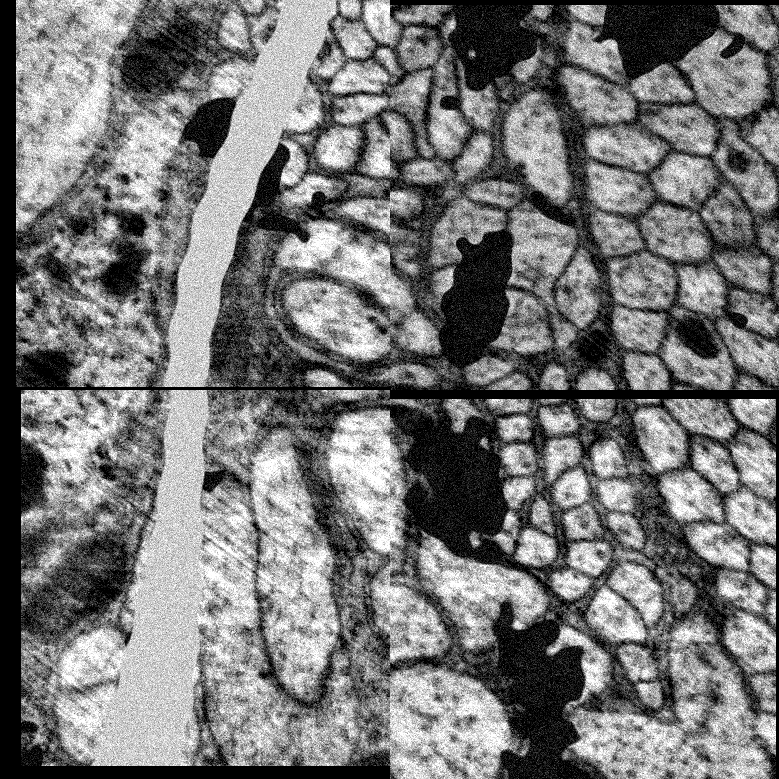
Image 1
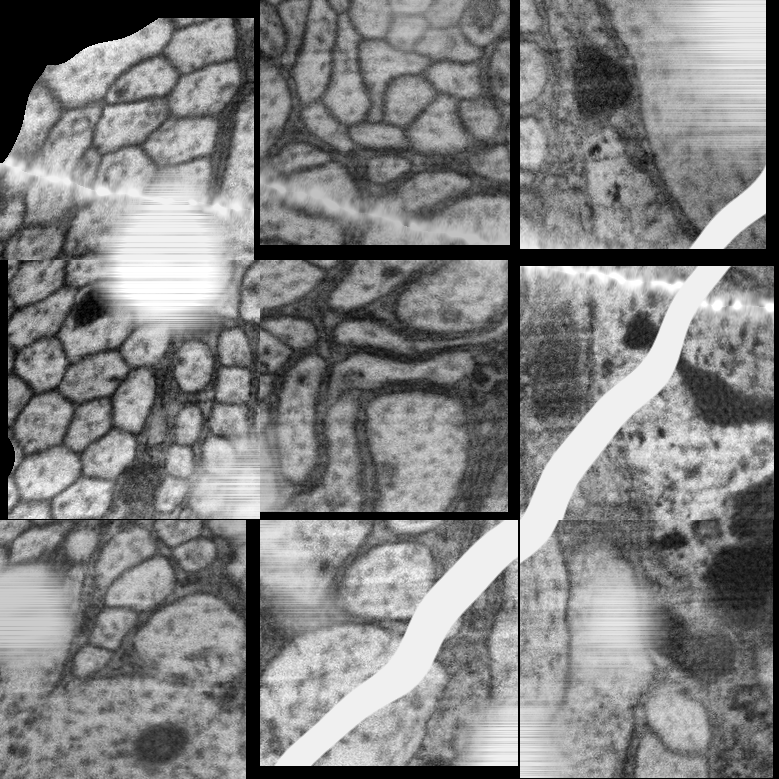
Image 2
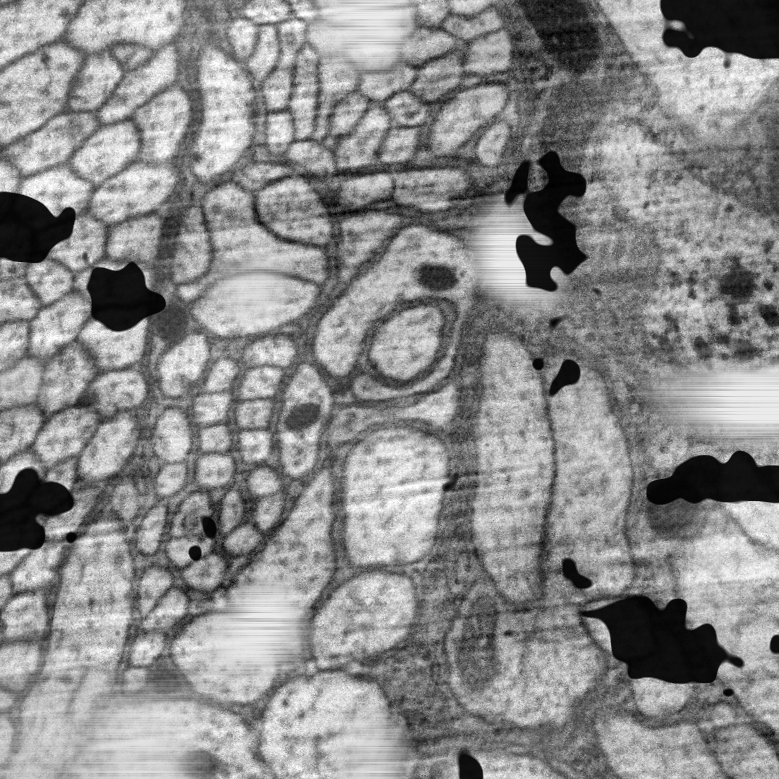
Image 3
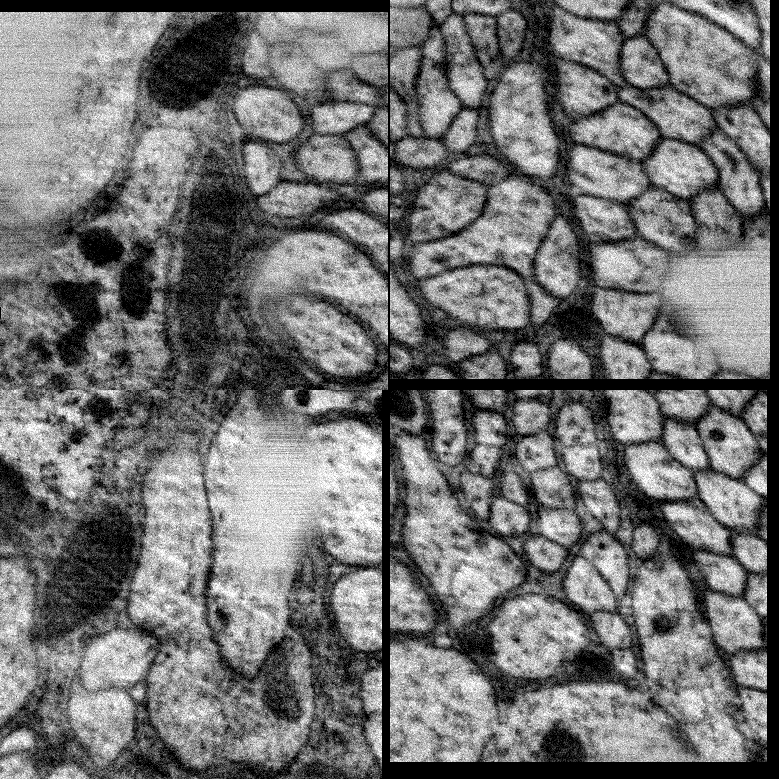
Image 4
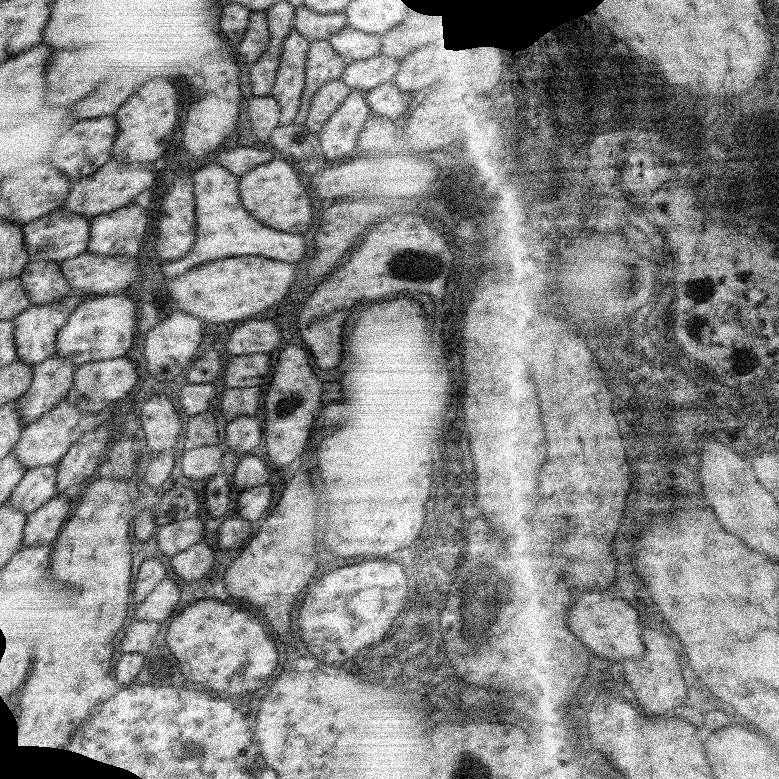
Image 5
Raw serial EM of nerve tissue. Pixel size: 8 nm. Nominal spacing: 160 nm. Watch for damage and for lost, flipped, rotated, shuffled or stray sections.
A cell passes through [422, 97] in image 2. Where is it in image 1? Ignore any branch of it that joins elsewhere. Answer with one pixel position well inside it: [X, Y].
[394, 134]

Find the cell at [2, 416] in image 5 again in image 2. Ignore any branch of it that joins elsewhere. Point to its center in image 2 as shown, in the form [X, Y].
[42, 363]

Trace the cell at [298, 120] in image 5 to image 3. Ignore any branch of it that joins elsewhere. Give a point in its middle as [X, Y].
[337, 78]

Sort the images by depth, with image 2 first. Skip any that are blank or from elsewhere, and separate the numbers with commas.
2, 1, 4, 3, 5

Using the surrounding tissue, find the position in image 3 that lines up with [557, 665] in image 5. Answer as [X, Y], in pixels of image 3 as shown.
[560, 651]

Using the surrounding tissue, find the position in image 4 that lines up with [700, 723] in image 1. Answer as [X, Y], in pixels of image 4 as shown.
[672, 692]

